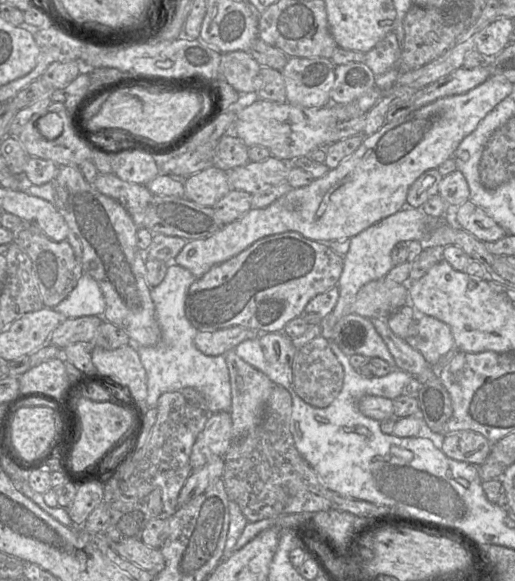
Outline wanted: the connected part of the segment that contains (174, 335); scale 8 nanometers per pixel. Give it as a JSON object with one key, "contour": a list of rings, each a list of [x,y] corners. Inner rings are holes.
{"contour":[[[171,263],[168,265],[164,280],[150,290],[161,339],[153,346],[137,346],[147,375],[147,397],[145,399],[147,408],[156,406],[159,397],[166,392],[194,388],[202,395],[203,409],[208,414],[230,412],[231,386],[225,358],[223,355],[207,356],[196,348],[194,337],[198,330],[185,315],[185,298],[189,287],[195,280],[196,278],[188,269]]]}

